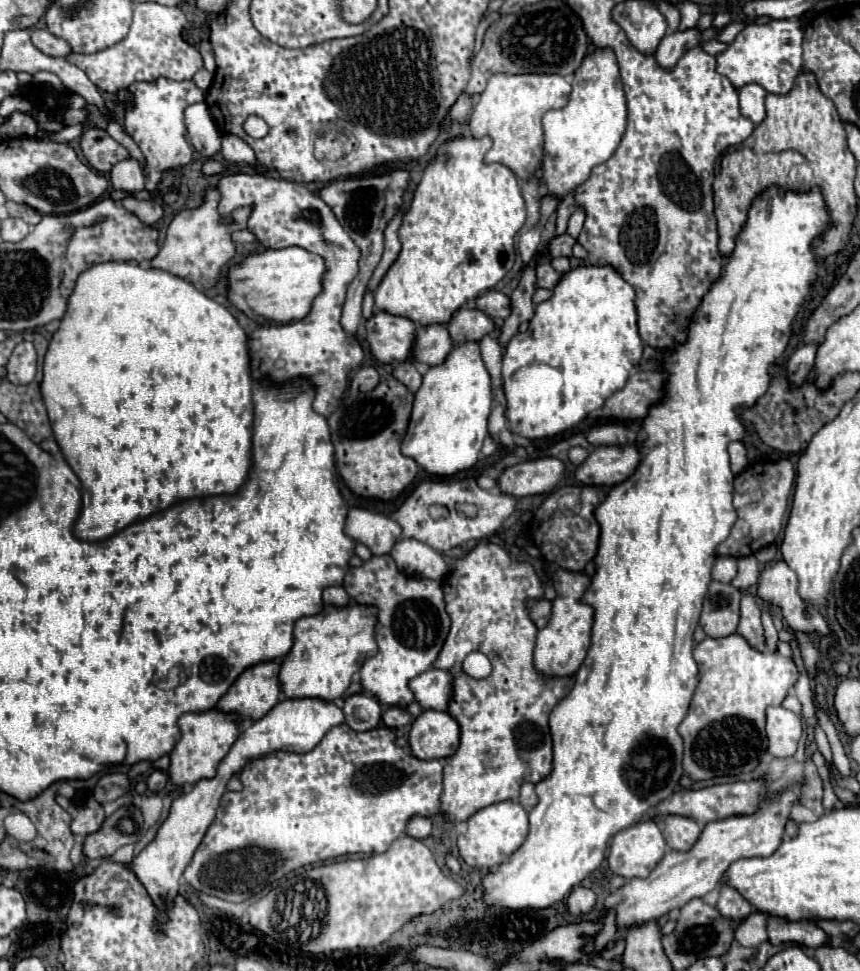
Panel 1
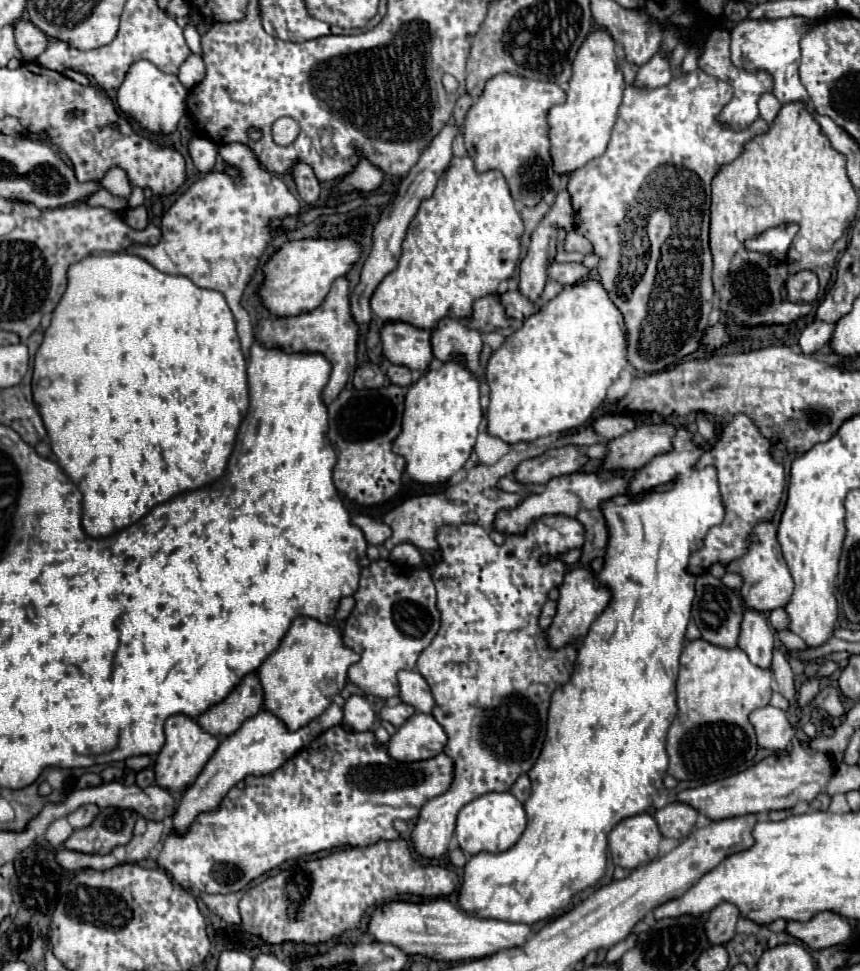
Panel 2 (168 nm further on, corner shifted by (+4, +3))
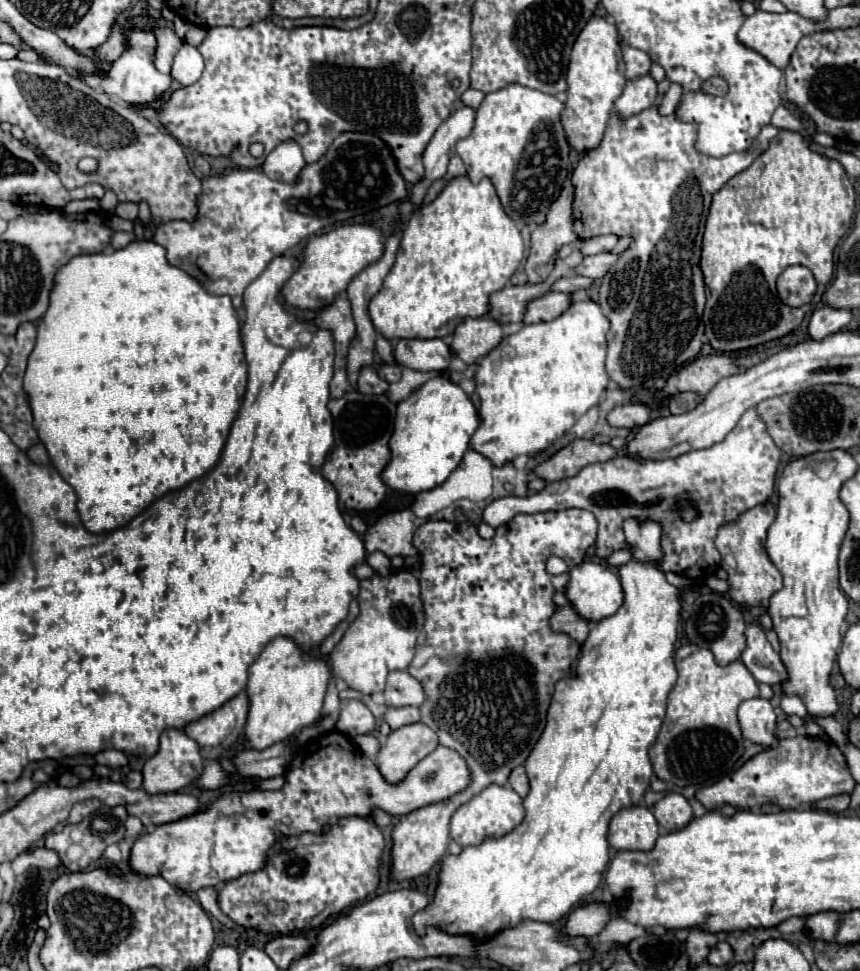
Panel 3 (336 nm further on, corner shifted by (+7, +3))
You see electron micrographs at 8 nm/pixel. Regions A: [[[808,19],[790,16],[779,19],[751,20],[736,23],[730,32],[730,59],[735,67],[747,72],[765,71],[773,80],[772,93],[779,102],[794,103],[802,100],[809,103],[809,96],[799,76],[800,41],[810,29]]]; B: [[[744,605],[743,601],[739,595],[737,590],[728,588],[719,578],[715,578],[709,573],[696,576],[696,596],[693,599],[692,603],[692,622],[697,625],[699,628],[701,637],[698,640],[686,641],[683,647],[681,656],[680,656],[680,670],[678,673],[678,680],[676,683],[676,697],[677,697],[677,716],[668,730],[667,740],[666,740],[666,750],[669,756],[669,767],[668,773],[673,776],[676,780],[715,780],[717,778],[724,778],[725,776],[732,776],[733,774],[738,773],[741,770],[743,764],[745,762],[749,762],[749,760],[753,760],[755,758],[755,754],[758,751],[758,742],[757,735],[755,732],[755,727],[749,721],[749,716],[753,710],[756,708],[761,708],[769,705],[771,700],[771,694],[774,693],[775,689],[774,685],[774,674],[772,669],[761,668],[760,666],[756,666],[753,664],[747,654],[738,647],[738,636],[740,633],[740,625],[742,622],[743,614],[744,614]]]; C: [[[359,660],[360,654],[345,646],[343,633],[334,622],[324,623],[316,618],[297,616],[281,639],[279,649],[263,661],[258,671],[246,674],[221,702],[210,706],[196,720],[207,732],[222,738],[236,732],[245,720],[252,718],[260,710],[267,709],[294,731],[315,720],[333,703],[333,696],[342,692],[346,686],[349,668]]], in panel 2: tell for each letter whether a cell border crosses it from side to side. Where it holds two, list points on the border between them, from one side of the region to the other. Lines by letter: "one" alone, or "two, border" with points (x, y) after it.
A: one
B: two, border (700, 637), (723, 647), (737, 647)
C: two, border (258, 671), (257, 675), (262, 688), (262, 705), (264, 708)

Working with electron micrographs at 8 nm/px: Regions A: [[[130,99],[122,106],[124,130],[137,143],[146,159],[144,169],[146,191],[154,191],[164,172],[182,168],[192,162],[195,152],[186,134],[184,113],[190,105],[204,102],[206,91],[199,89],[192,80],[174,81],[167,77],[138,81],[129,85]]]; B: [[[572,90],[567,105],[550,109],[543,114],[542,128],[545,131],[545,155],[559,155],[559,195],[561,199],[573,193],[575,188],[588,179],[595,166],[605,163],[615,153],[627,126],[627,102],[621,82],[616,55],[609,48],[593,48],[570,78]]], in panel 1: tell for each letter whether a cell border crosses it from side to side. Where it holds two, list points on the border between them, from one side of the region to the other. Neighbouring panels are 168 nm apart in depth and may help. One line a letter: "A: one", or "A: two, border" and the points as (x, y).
A: one
B: one

